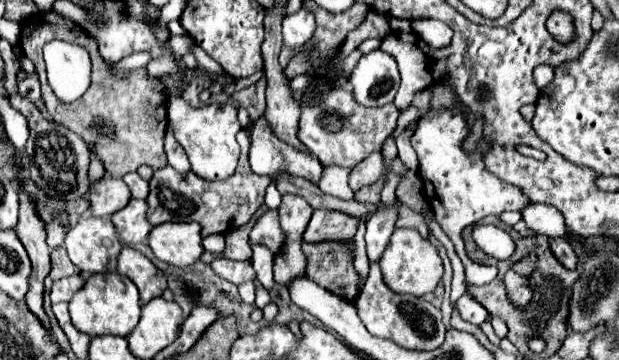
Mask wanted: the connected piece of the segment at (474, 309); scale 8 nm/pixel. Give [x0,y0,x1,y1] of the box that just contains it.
[456,293,488,325]

